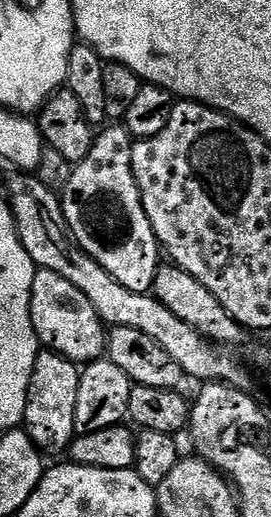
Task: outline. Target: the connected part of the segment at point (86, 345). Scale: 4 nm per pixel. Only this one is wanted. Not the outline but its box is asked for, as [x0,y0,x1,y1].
[30,270,108,365]

